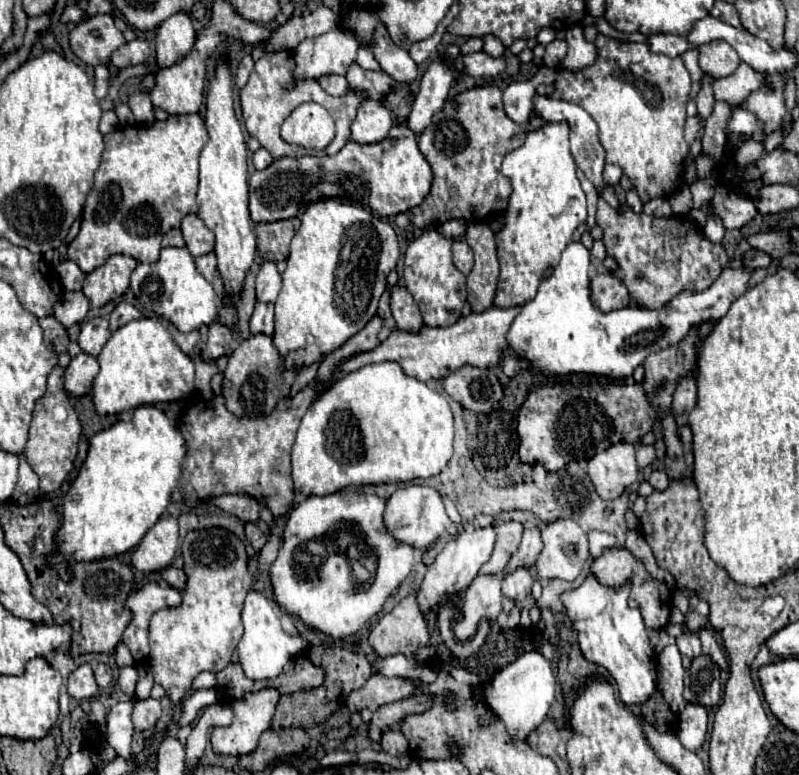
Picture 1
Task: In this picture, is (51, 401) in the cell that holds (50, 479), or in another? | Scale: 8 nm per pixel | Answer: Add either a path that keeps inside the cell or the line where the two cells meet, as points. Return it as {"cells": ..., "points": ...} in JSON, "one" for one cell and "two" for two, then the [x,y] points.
{"cells":"one","points":[[53,459],[60,443],[51,430]]}

